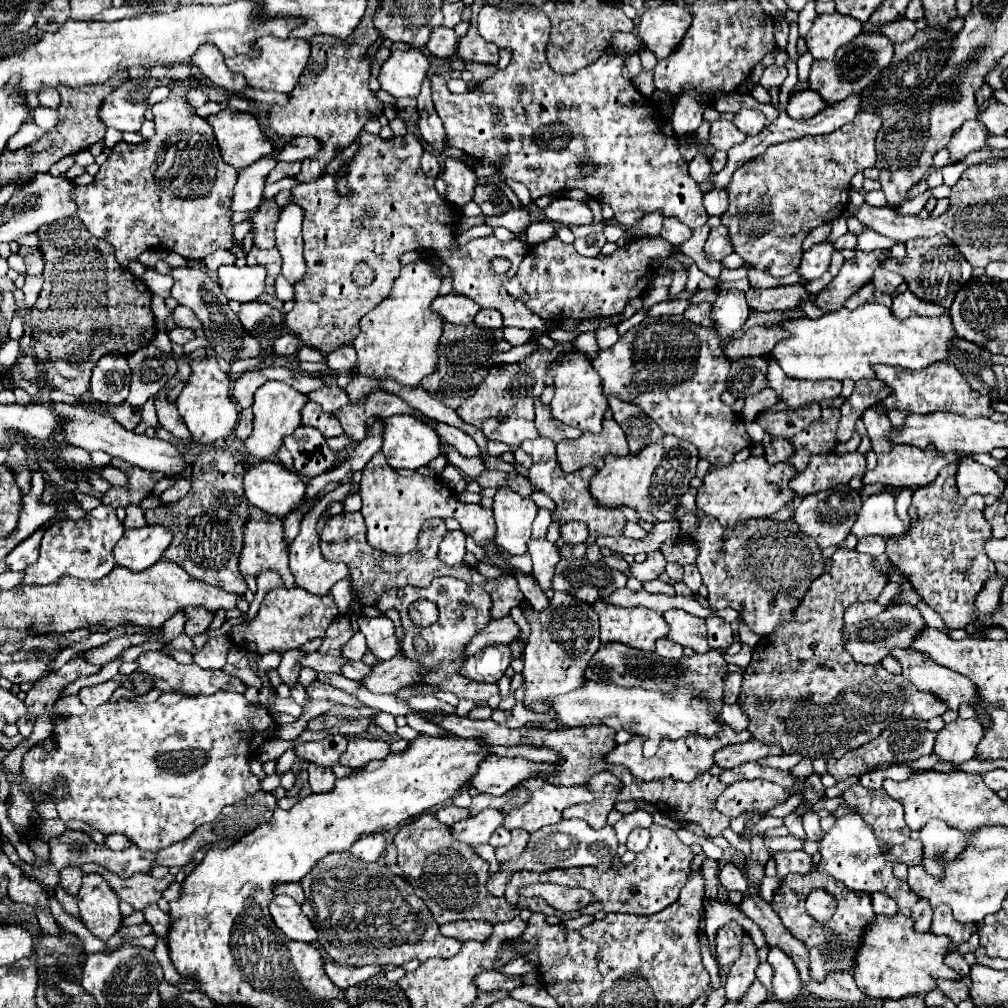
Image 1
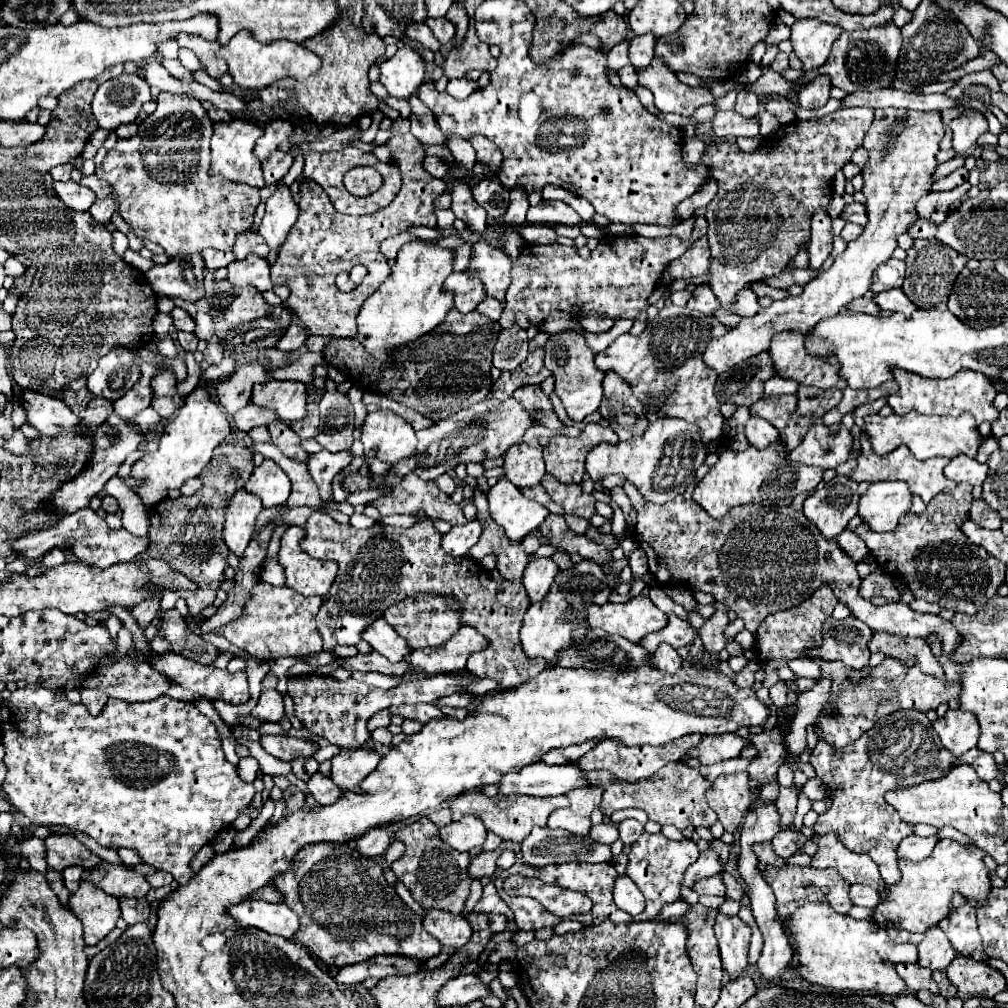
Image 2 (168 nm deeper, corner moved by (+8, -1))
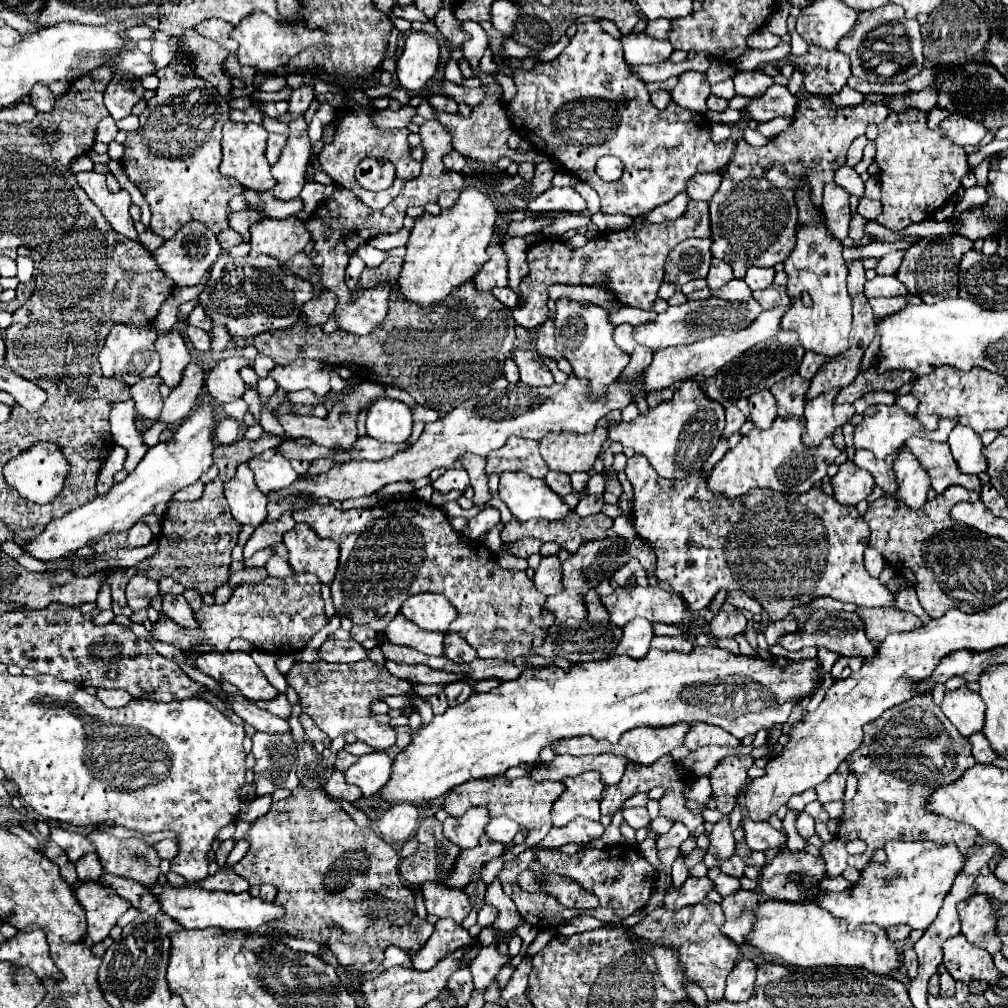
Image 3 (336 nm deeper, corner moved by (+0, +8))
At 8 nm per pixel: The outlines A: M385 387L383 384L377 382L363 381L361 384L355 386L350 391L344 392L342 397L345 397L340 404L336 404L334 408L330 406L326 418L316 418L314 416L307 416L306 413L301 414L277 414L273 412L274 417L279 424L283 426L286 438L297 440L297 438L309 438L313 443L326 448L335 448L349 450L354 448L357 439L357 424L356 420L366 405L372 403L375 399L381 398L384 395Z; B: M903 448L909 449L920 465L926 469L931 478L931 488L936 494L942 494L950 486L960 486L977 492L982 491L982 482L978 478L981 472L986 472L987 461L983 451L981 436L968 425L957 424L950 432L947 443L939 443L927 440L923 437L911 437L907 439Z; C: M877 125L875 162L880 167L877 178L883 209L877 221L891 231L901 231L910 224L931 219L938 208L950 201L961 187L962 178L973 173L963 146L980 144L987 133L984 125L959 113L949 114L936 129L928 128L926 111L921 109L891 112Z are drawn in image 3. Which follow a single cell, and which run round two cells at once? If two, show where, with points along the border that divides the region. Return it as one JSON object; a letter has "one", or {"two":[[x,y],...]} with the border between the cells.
{"A":"one","B":{"two":[[947,442],[959,469],[967,474],[977,475]]},"C":{"two":[[939,126],[942,134],[948,140],[962,147]]}}

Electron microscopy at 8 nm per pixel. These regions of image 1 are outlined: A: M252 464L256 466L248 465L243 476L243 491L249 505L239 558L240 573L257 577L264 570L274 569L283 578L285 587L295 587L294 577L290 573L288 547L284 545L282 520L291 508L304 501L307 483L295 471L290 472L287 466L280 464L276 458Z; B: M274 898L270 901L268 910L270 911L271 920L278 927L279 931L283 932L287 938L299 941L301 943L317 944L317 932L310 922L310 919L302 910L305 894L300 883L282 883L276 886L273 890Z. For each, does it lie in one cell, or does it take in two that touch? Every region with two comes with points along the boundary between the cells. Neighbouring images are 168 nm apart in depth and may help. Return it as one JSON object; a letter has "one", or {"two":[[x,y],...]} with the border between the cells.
{"A":{"two":[[249,505],[254,505],[264,511],[268,511],[281,520]]},"B":{"two":[[275,895],[287,894],[300,905]]}}

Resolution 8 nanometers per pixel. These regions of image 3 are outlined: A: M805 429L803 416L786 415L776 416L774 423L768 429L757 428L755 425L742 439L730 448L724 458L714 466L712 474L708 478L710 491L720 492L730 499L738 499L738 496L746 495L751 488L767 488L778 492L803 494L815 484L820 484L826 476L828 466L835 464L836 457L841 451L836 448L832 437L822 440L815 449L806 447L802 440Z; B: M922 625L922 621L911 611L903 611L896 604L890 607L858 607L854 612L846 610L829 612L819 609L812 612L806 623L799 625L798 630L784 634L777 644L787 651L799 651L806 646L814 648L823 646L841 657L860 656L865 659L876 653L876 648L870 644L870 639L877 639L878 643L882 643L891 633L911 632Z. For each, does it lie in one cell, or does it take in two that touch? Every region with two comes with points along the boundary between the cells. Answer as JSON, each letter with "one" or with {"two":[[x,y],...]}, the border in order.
{"A":"one","B":{"two":[[856,611],[863,625],[864,633],[869,639]]}}

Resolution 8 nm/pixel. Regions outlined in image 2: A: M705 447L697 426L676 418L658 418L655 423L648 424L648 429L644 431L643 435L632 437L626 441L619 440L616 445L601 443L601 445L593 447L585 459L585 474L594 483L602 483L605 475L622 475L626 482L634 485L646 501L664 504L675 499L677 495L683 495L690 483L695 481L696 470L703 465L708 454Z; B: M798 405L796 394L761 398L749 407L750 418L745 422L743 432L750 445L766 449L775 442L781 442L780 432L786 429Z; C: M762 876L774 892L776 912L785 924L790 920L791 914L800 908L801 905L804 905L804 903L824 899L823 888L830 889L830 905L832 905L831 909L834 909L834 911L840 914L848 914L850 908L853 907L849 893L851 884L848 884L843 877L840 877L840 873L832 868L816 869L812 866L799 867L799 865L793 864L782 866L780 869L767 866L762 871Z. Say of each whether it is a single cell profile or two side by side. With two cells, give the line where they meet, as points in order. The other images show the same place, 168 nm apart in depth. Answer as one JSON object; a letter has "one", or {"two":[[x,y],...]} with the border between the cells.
{"A":"one","B":{"two":[[751,416],[765,418],[779,432]]},"C":"one"}

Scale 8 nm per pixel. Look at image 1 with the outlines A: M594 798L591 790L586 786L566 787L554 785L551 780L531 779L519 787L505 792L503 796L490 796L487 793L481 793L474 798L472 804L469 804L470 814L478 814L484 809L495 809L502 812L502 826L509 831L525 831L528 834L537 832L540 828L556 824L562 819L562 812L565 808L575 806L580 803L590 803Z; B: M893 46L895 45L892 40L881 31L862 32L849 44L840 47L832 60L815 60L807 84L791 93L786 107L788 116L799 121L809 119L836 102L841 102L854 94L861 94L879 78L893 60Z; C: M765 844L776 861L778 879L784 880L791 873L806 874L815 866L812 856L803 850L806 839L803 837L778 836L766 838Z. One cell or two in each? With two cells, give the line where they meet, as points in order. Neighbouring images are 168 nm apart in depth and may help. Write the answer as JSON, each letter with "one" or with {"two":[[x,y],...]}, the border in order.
{"A":"one","B":{"two":[[805,86],[818,91],[831,104]]},"C":{"two":[[802,849],[782,850],[772,854]]}}

